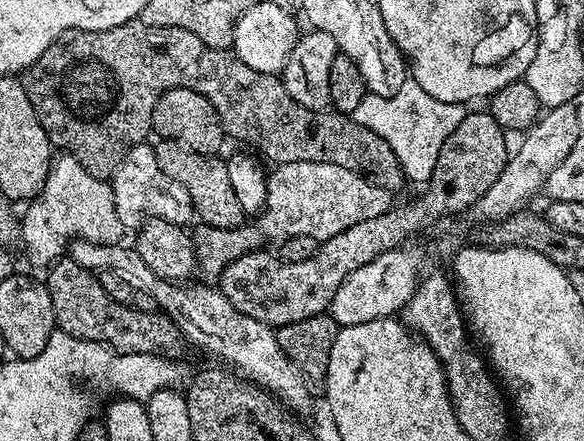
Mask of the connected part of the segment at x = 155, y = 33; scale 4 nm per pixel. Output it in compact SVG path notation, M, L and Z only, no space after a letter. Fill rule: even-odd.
M137 21L127 22L125 26L109 30L67 30L54 40L54 44L50 44L50 48L46 48L46 52L42 52L42 56L38 56L33 66L28 67L23 84L30 96L30 104L34 104L34 112L42 128L46 128L46 136L52 141L53 147L77 158L96 178L111 179L118 164L122 164L126 152L130 152L130 148L134 148L152 134L154 104L158 104L166 90L181 86L206 96L206 100L210 100L210 104L214 104L218 112L225 135L229 139L237 138L240 142L249 142L253 146L251 149L261 150L256 152L263 155L269 163L338 164L342 168L350 168L350 172L362 176L370 184L386 188L390 192L397 192L396 190L406 185L404 169L400 167L390 144L386 144L382 136L370 132L370 128L358 124L350 116L302 108L302 104L298 104L298 100L293 100L290 92L286 92L283 81L277 75L254 72L254 68L246 68L246 64L242 64L242 60L238 60L235 54L228 50L210 48L202 44L202 40L194 36L194 32L186 32L182 28L169 30L166 26L148 26ZM56 82L68 82L68 86L76 86L76 90L84 90L84 94L104 94L104 90L112 94L112 90L120 90L120 102L116 102L112 118L96 118L96 114L80 118L76 110L60 106L60 98L52 94L52 86L56 86Z

